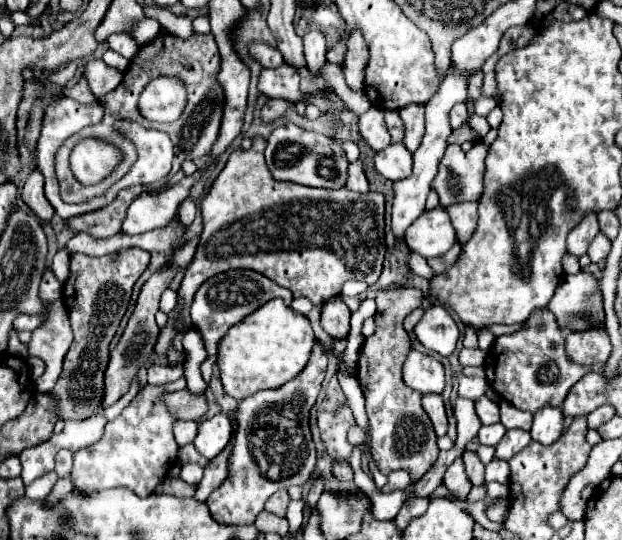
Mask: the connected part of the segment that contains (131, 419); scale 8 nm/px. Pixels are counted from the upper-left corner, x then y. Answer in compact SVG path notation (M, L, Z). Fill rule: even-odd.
M184 377L162 386L146 384L132 400L132 404L124 408L118 418L106 424L102 440L74 452L74 466L70 474L74 486L72 492L92 494L104 488L124 486L142 498L150 496L156 484L160 484L166 478L170 462L176 462L176 452L178 452L172 434L176 418L168 412L168 406L162 402L162 394L181 391L184 388L186 388Z

